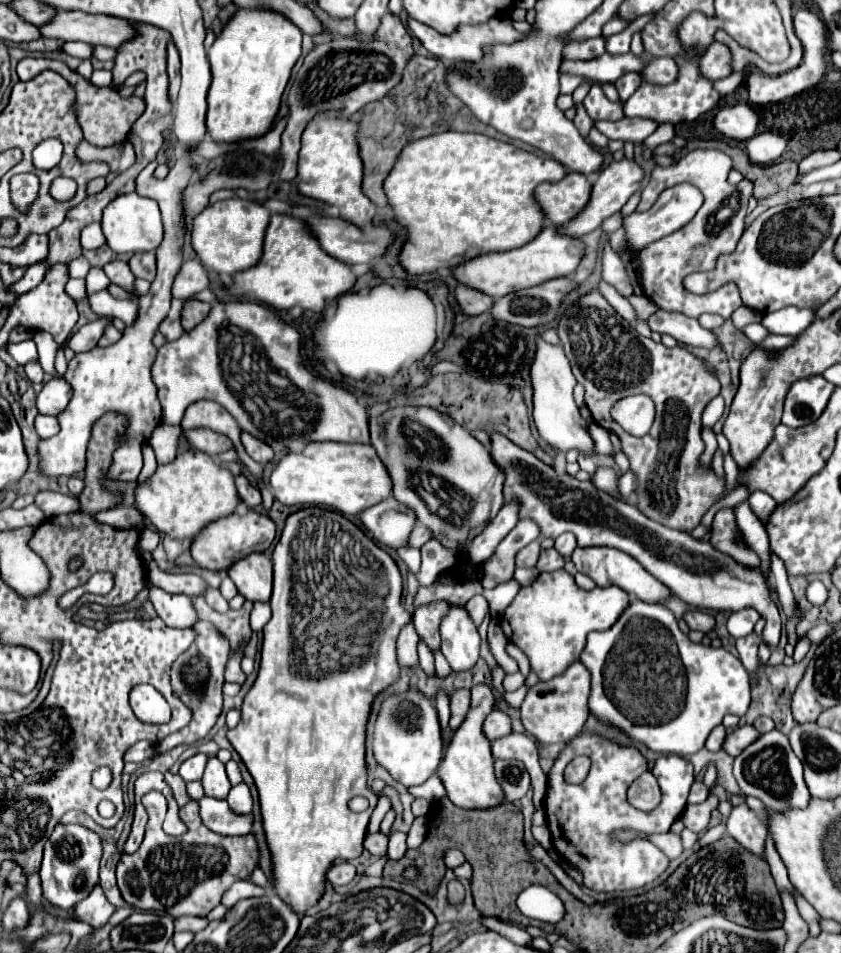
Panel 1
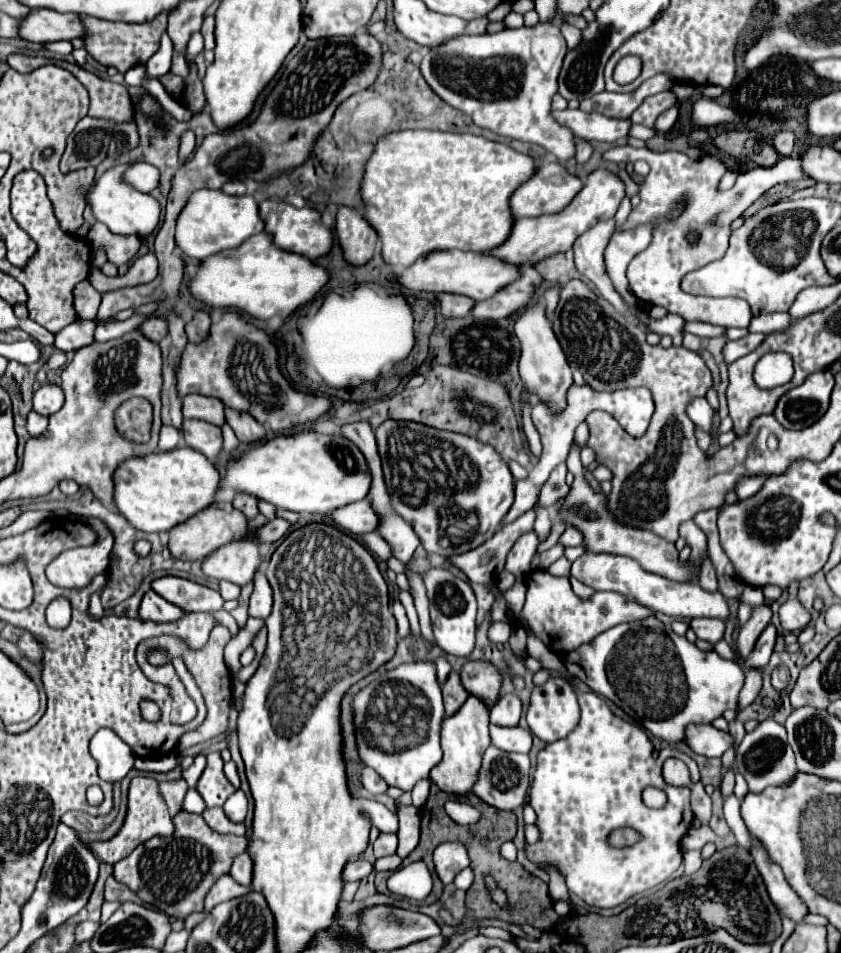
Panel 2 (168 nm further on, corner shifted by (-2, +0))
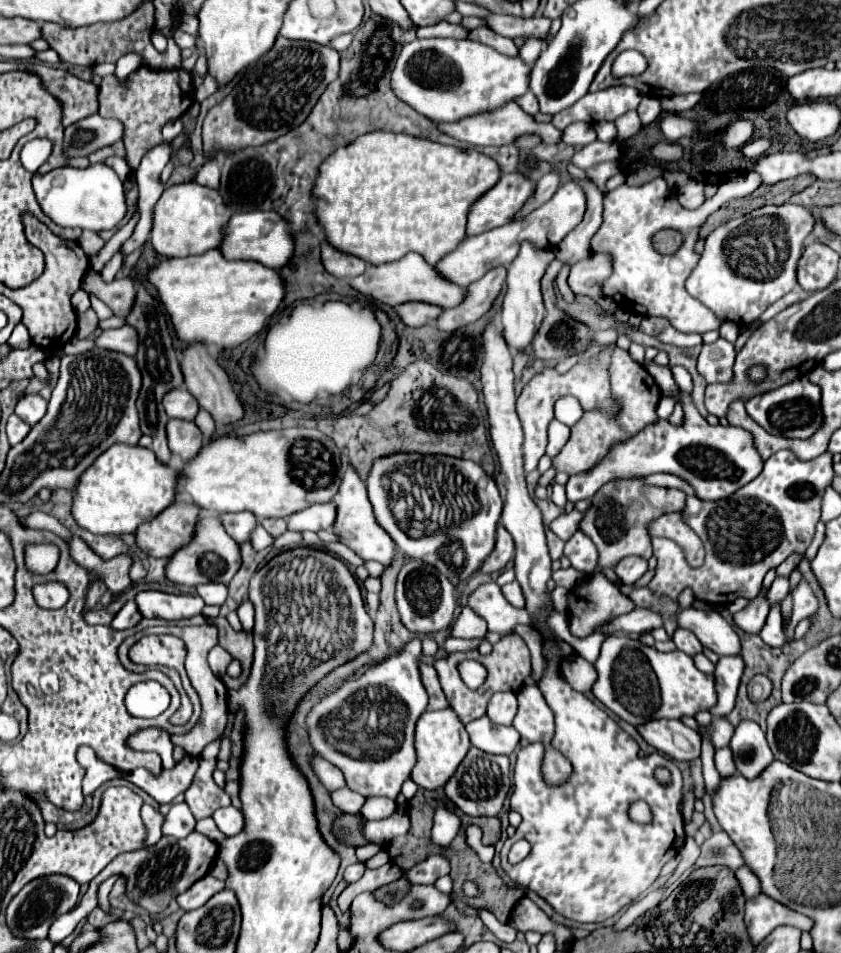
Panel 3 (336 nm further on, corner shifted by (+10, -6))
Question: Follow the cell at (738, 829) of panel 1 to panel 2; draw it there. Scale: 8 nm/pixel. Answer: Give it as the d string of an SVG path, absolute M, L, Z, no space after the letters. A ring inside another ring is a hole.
M750 834L750 840L752 840L752 858L758 866L758 872L762 874L764 882L766 882L766 888L768 888L768 894L772 898L772 902L778 906L780 912L788 914L794 922L800 922L808 908L804 906L804 902L798 898L798 894L790 888L790 884L786 882L784 874L782 874L782 868L778 864L774 864L764 848L764 844Z

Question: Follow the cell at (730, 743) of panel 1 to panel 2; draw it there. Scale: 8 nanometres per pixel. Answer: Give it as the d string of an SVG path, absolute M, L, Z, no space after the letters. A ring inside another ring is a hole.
M688 726L686 744L702 756L720 758L728 748L734 746L730 732L722 732L714 726Z

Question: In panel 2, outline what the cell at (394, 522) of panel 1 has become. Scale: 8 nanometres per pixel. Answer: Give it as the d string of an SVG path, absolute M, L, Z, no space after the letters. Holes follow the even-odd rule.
M362 500L362 502L352 502L350 506L344 506L342 510L334 510L332 514L334 524L352 534L352 536L362 536L368 532L378 530L382 516L372 508L370 500Z

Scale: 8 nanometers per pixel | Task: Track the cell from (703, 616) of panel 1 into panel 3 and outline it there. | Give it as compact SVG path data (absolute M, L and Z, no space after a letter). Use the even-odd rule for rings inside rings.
M678 628L672 636L672 642L676 644L678 650L682 650L684 654L688 656L694 656L698 652L702 652L702 644L698 642L698 638L690 632L690 630L684 630L684 628Z

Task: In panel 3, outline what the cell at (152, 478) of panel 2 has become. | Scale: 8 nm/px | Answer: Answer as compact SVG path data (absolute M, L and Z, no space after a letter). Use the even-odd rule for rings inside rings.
M114 444L78 478L72 492L72 516L80 528L92 534L134 534L138 524L152 520L156 512L174 502L176 474L176 470L158 464L150 448Z

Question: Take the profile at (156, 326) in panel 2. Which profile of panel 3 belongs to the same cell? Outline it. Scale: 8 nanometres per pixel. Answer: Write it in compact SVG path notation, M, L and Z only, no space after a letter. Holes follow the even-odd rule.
M128 324L116 330L104 330L96 340L94 340L96 348L104 348L104 350L112 350L112 352L122 352L126 356L134 356L136 348L138 348L138 334L134 332L134 328L130 328Z

